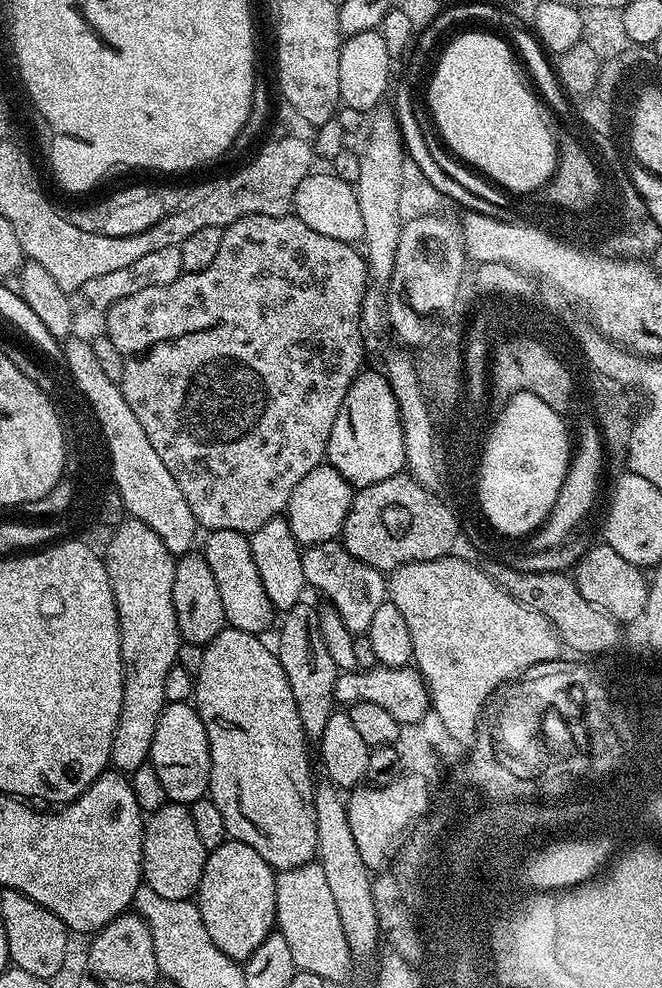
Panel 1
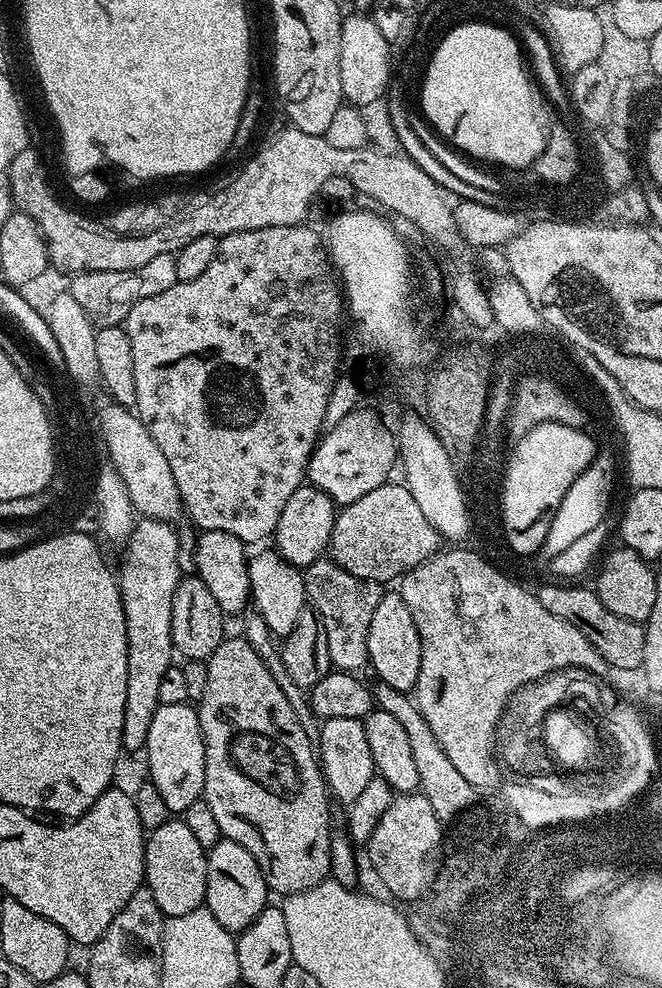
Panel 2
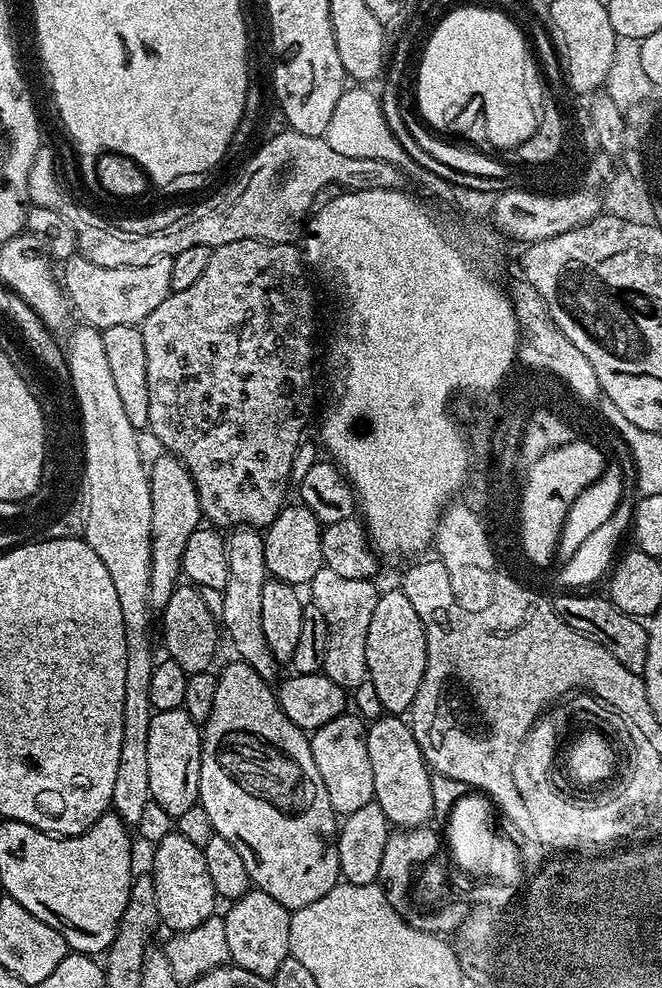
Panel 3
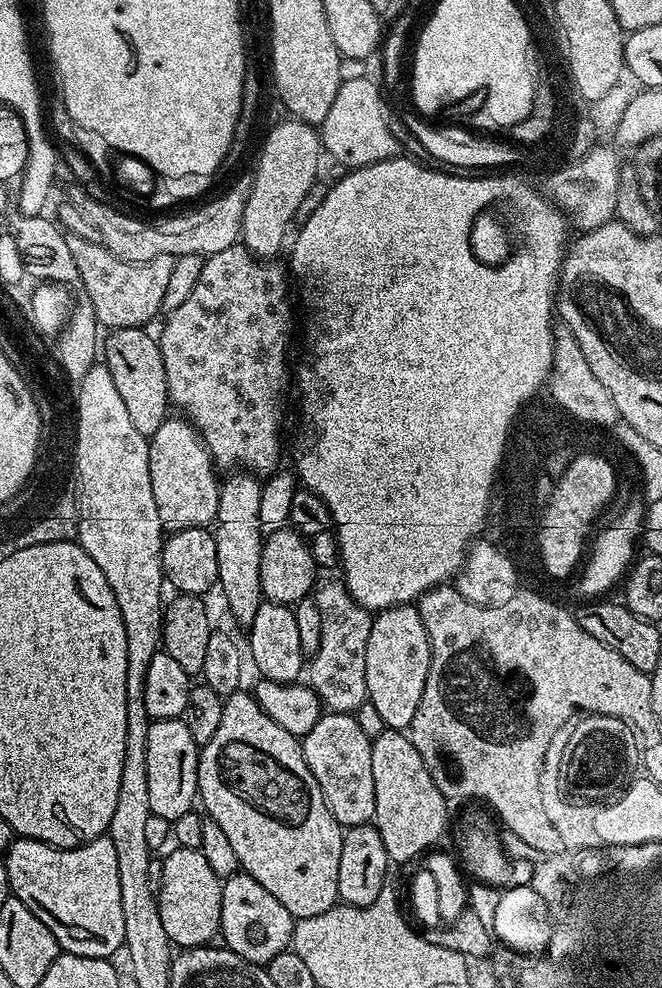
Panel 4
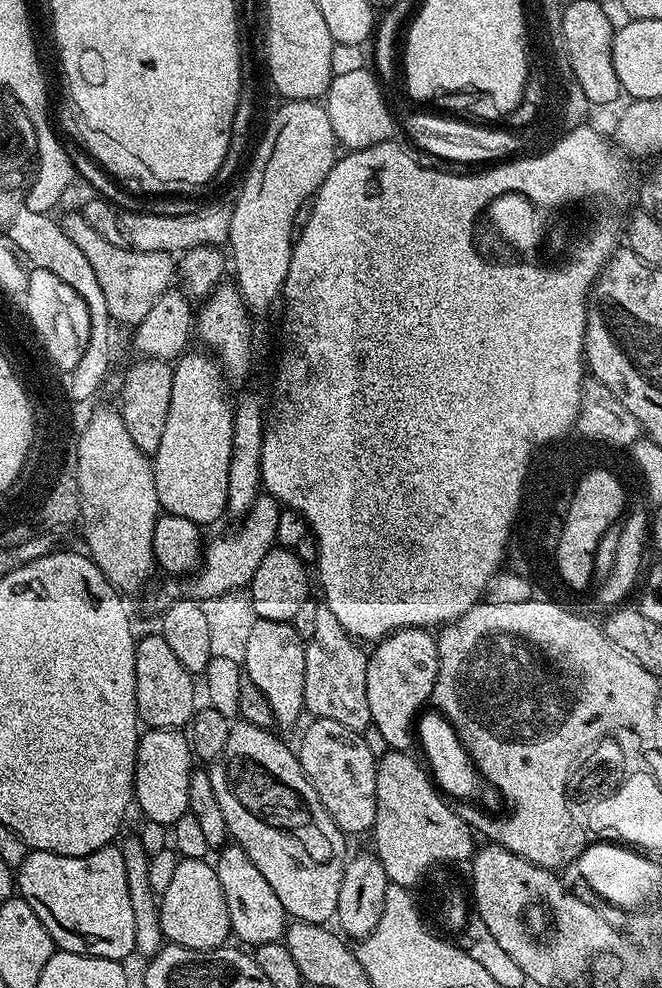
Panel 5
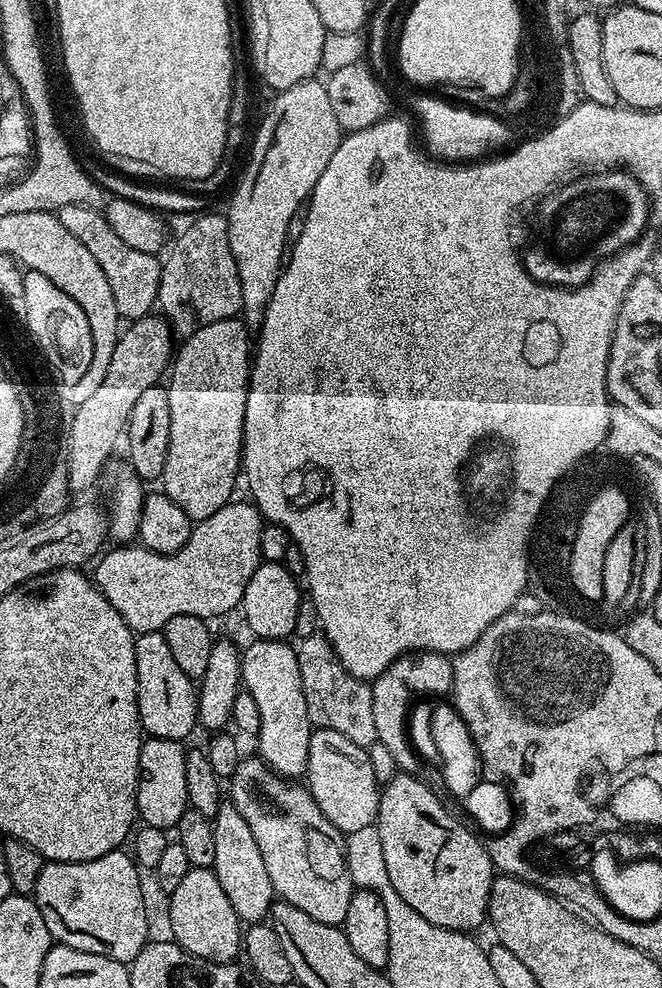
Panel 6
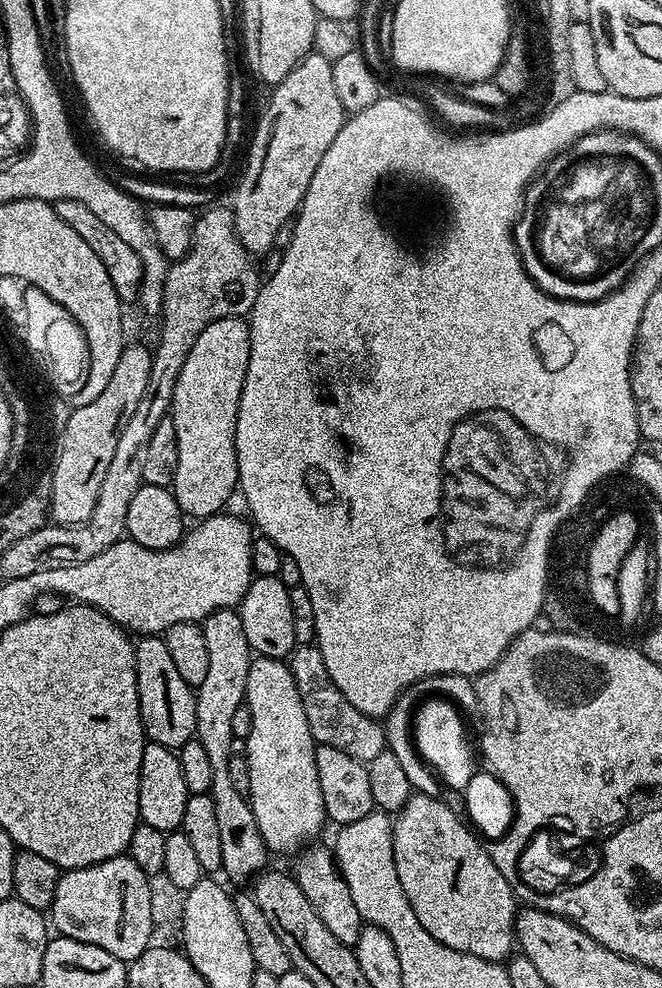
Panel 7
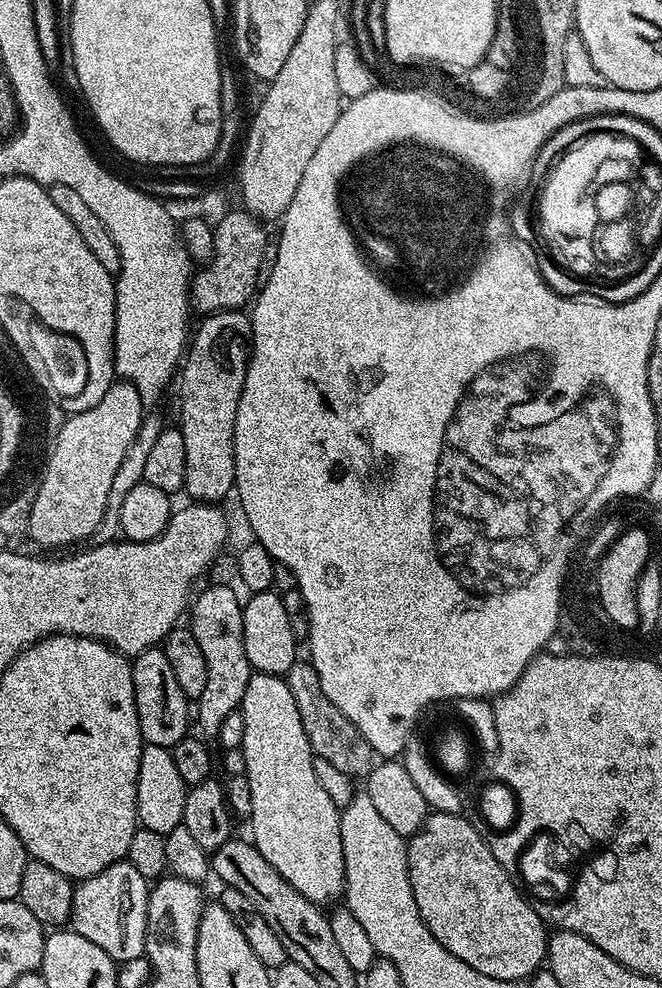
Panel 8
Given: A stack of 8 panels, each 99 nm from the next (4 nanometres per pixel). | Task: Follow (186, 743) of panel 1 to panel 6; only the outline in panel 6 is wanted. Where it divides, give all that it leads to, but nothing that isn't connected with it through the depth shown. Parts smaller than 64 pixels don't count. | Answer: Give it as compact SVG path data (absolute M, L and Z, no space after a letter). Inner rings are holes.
M153 736L140 746L140 781L136 787L136 810L144 824L165 830L175 829L184 812L189 811L186 794L185 745L178 740Z

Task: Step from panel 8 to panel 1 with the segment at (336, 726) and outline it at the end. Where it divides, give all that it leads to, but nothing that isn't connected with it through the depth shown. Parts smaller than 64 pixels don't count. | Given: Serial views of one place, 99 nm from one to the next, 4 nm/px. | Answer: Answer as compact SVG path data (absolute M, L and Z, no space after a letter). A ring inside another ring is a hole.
M339 539L309 544L301 551L300 557L305 585L309 589L317 588L322 595L328 596L327 603L337 612L351 633L367 633L378 606L382 606L388 600L385 573L354 558L354 554L350 554L350 550L346 550Z

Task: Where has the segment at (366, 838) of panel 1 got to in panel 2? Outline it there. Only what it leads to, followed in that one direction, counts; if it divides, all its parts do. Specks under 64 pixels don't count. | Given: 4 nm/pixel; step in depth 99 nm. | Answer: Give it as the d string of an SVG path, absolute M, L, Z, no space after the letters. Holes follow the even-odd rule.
M419 790L397 795L390 810L378 818L378 826L374 826L374 834L370 834L366 851L389 897L416 902L431 889L438 871L437 861L432 861L432 855L440 848L440 830L442 823Z

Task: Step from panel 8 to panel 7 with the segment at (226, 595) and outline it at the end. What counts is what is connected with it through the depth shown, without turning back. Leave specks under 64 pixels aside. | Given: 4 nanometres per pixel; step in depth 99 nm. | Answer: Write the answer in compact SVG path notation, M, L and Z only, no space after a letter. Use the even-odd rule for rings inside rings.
M235 607L218 609L210 613L202 621L206 634L206 651L210 654L207 664L206 679L202 686L195 689L196 693L196 734L194 739L202 742L206 749L210 766L214 769L214 782L210 795L214 802L214 811L218 817L218 831L222 838L222 869L223 875L232 880L253 879L270 859L268 845L258 830L258 822L252 813L249 797L239 792L230 782L228 763L232 757L231 740L232 725L230 718L238 711L238 706L246 703L246 674L250 674L250 666L254 659L252 647L246 642L246 630L242 630L242 618ZM264 864L264 865L263 865Z

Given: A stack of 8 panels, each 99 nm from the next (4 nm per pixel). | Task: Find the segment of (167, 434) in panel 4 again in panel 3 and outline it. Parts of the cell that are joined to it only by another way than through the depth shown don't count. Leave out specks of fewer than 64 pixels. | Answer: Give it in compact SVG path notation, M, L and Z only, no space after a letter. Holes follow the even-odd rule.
M160 454L148 468L148 485L152 491L150 514L150 602L153 609L162 610L170 602L170 594L178 586L182 576L180 559L186 554L186 541L190 534L201 527L202 513L198 494L186 466L177 456Z

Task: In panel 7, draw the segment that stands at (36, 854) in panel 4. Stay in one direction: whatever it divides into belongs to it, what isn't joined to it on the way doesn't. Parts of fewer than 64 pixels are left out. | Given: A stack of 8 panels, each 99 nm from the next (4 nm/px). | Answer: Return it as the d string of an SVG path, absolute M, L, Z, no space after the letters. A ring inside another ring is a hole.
M127 854L94 866L67 869L54 890L51 927L59 935L98 946L106 954L114 954L114 958L134 961L150 947L148 939L154 936L147 882L147 874L138 870Z

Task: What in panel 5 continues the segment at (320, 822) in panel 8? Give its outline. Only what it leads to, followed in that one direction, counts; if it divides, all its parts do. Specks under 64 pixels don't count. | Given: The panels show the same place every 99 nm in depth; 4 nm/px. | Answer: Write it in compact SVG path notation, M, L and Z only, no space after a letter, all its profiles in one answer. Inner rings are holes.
M257 619L250 631L250 638L247 639L246 656L242 665L243 675L270 702L270 710L276 716L276 724L279 727L292 728L300 720L300 715L305 715L304 687L306 686L306 654L304 645L306 641L300 637L295 623L292 622L270 622L269 620Z

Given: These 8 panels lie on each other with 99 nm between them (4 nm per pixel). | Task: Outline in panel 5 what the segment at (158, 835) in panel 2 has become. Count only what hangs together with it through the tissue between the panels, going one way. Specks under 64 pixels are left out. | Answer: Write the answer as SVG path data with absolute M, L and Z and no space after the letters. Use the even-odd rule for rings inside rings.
M177 859L173 873L167 876L163 887L164 897L162 894L158 903L160 925L167 943L203 952L223 948L229 943L232 927L226 910L226 894L222 882L218 882L215 867L207 859Z

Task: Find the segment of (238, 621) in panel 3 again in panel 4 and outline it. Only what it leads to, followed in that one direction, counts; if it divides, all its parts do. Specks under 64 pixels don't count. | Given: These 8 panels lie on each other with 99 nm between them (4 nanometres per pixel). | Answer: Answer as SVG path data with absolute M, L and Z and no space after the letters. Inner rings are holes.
M247 470L225 475L220 485L214 535L218 546L218 581L225 587L233 621L251 625L258 606L264 600L262 590L262 546L266 533L260 528L259 503L262 501L261 481Z

